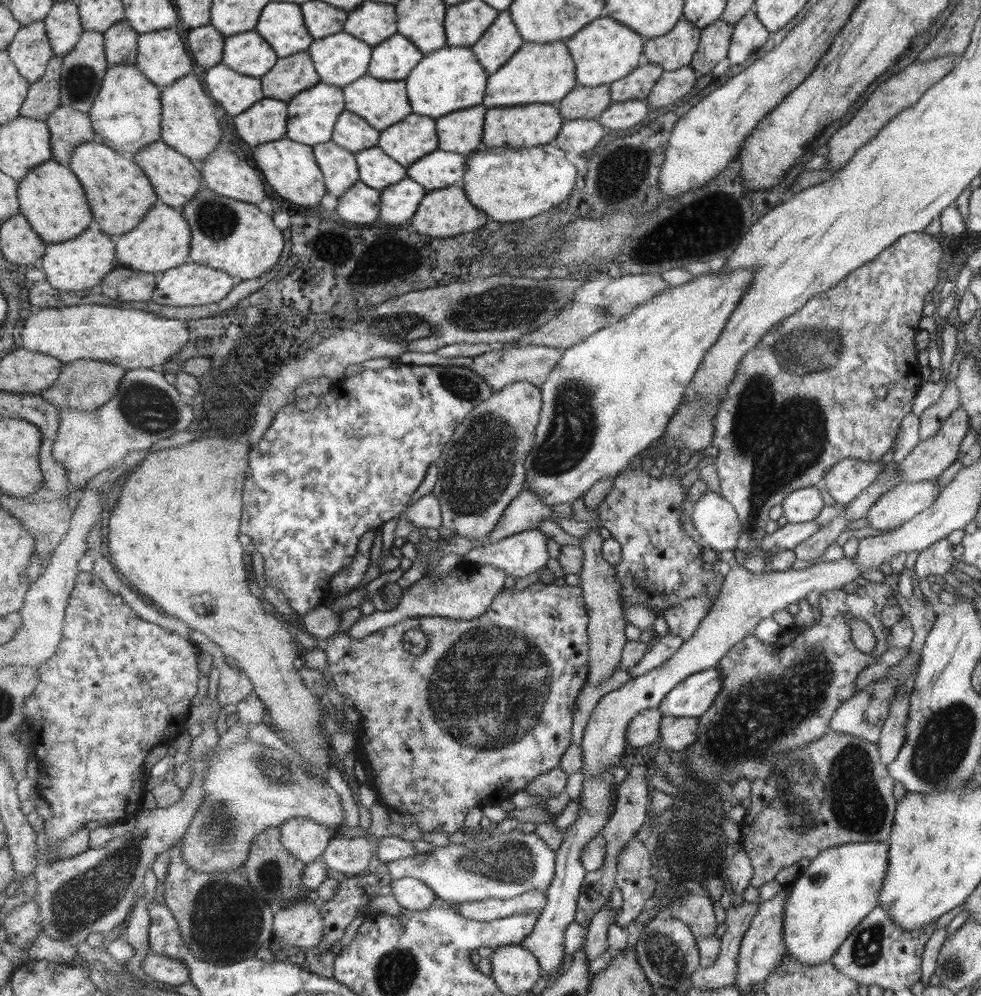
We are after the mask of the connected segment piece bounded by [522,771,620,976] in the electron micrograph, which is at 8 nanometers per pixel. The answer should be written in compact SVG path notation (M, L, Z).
M611 771L604 772L600 776L585 776L581 794L582 808L579 817L573 826L563 832L564 840L557 852L557 873L548 891L551 904L544 913L540 914L535 932L522 944L523 948L534 953L539 958L540 963L543 964L543 976L554 976L558 973L564 955L567 954L565 943L568 927L577 921L582 888L584 888L584 883L589 874L587 868L584 868L582 853L584 853L584 847L586 847L588 841L592 841L594 837L602 834L602 829L608 825L608 822L614 816L619 798L619 786Z

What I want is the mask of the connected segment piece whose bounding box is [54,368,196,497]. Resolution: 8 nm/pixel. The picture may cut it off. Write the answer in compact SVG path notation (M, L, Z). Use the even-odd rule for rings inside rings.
M151 368L129 369L128 375L124 376L123 383L117 395L94 411L81 411L72 407L61 411L61 426L55 443L55 458L62 462L69 473L70 483L74 490L74 495L81 496L86 490L83 485L88 484L95 476L104 470L116 467L126 455L132 451L145 451L150 453L154 444L172 438L180 430L188 430L196 418L194 410L190 404L182 400L183 393L176 388L175 384L170 384L166 380L164 373L156 372Z

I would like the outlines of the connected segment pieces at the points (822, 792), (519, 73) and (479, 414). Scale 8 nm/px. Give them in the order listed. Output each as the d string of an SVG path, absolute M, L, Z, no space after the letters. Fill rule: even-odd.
M840 732L828 734L780 753L770 776L751 782L751 804L741 820L741 847L750 857L753 875L750 884L756 888L772 882L779 870L802 858L813 859L820 851L846 843L882 842L890 838L897 801L893 796L894 779L880 760L876 743Z
M567 41L527 42L514 58L491 76L484 105L490 108L534 103L558 104L579 85L578 66Z
M516 382L510 384L500 392L495 392L490 400L480 404L478 408L475 408L471 412L471 415L467 418L467 423L461 425L456 432L453 440L447 445L443 458L437 461L439 468L439 479L436 483L435 490L432 492L443 505L443 525L447 528L455 530L458 535L472 538L476 542L482 542L482 544L488 544L490 542L490 536L495 532L496 526L498 526L500 520L503 519L504 514L511 507L512 502L522 494L522 492L528 487L528 470L527 460L531 456L533 449L537 442L538 428L541 426L542 412L544 408L543 388L532 384L532 382Z

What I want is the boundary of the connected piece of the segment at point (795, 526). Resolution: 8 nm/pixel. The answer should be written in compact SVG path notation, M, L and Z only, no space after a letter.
M814 520L803 523L787 523L773 533L766 534L762 540L762 547L769 550L773 546L778 546L778 548L792 551L796 545L810 538L810 535L816 534L820 528L820 524Z

